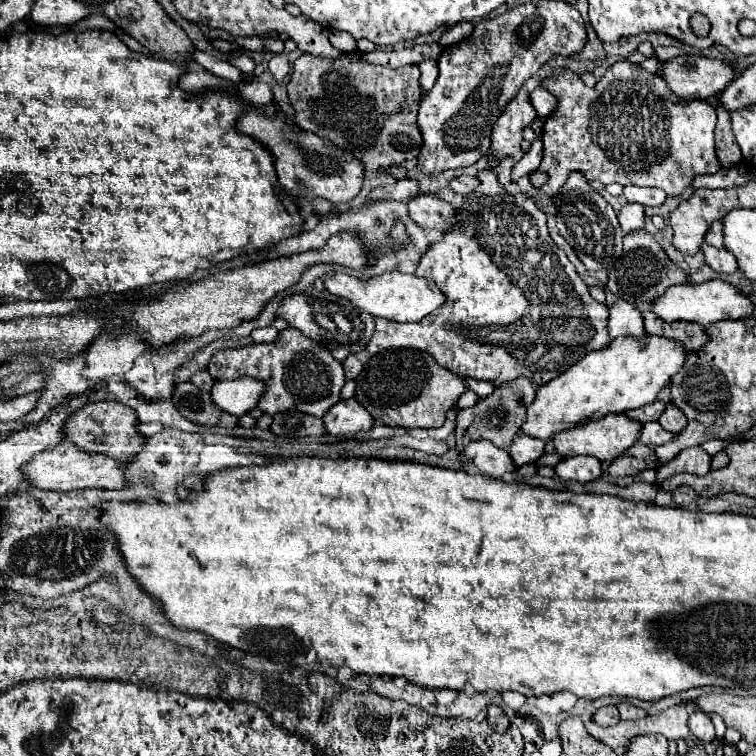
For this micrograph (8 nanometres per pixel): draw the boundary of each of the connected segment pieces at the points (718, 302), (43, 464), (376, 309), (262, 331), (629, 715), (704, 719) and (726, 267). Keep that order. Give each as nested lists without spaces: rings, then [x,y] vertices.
[[[714,278],[710,282],[704,284],[692,284],[692,282],[684,282],[678,286],[668,288],[660,298],[656,298],[652,302],[652,312],[662,318],[664,322],[676,322],[676,320],[684,320],[684,322],[696,322],[700,326],[710,326],[714,322],[720,320],[734,320],[734,318],[742,318],[742,316],[750,316],[752,314],[752,302],[748,296],[744,296],[738,288],[734,288],[732,284]]]
[[[68,440],[60,446],[54,446],[52,450],[46,450],[44,454],[36,456],[28,466],[22,470],[24,476],[42,490],[56,490],[56,492],[68,492],[78,488],[108,488],[108,490],[122,490],[124,480],[124,468],[128,462],[110,458],[106,454],[90,454],[84,450],[78,450]]]
[[[398,270],[386,272],[370,280],[358,280],[344,272],[330,272],[324,278],[324,284],[328,292],[350,300],[356,308],[370,312],[372,316],[382,316],[396,322],[420,322],[424,316],[428,316],[430,312],[434,312],[446,302],[446,296],[432,280],[420,278],[414,274],[402,274]]]
[[[258,328],[252,332],[254,342],[274,342],[278,338],[278,330],[276,328]]]
[[[620,702],[618,704],[618,710],[620,710],[620,718],[622,720],[636,720],[636,718],[644,718],[646,712],[630,702]]]
[[[696,710],[692,712],[692,716],[688,718],[688,728],[692,732],[694,738],[698,738],[700,742],[710,742],[714,740],[714,726],[712,726],[712,720],[708,714]]]
[[[704,244],[702,246],[702,252],[706,256],[706,264],[712,270],[716,270],[720,274],[732,274],[732,272],[738,270],[736,256],[730,250],[726,250],[726,248],[714,248],[710,244]]]

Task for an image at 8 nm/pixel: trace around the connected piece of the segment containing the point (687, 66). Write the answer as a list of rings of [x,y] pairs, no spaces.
[[[678,56],[662,66],[662,76],[682,100],[706,100],[736,78],[732,64],[706,56]]]

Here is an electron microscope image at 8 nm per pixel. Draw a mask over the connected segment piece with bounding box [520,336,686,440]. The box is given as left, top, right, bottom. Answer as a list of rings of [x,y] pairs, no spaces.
[[[644,336],[642,340],[616,338],[610,342],[608,348],[604,348],[600,352],[588,352],[578,364],[568,368],[564,374],[550,380],[548,384],[538,386],[536,398],[528,406],[526,420],[520,426],[520,430],[532,438],[550,440],[554,434],[570,430],[576,424],[584,424],[588,420],[600,420],[602,416],[606,416],[610,412],[628,412],[632,408],[650,404],[656,400],[658,392],[670,382],[672,374],[676,374],[676,370],[680,370],[680,366],[684,364],[684,358],[686,358],[686,350],[678,342],[664,342],[662,338],[650,338],[650,336]]]

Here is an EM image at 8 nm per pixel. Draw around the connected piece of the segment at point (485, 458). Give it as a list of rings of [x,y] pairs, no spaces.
[[[472,442],[472,446],[464,448],[464,454],[474,460],[474,466],[480,474],[502,478],[508,472],[516,472],[516,464],[512,462],[510,454],[498,446],[492,446],[492,442]]]

